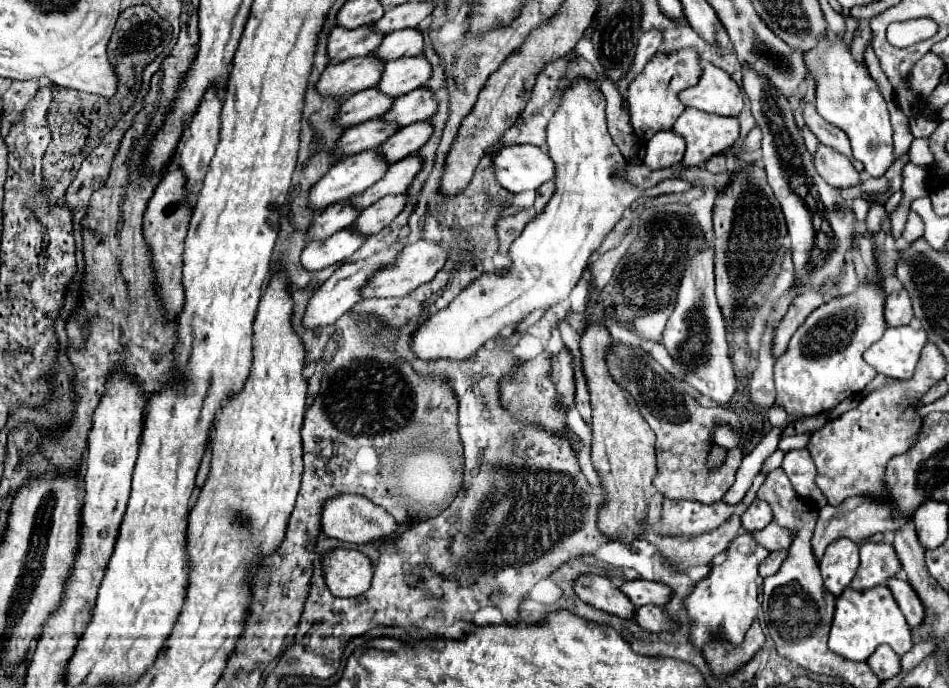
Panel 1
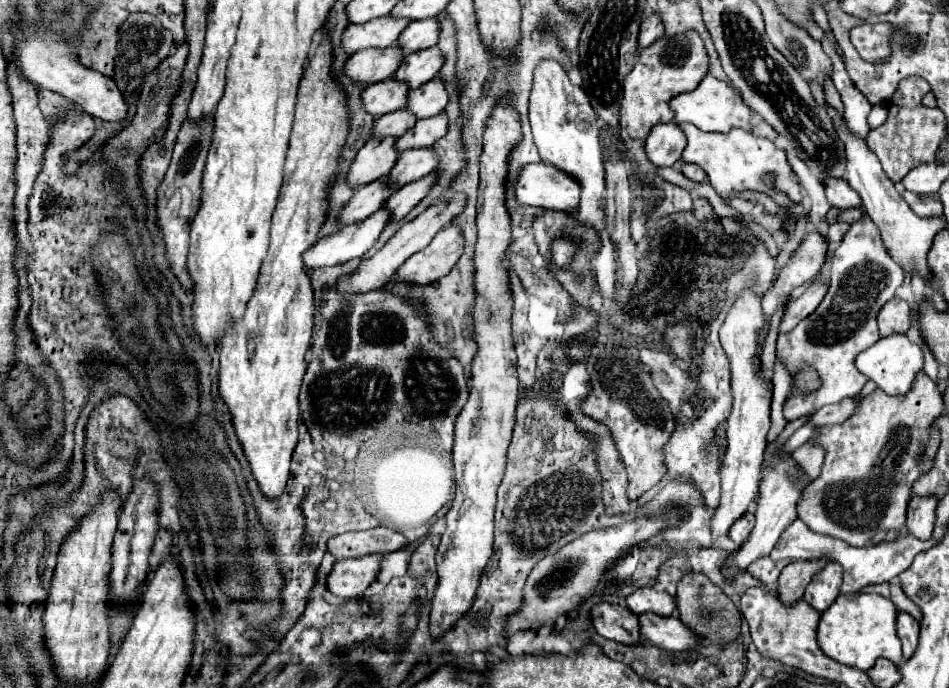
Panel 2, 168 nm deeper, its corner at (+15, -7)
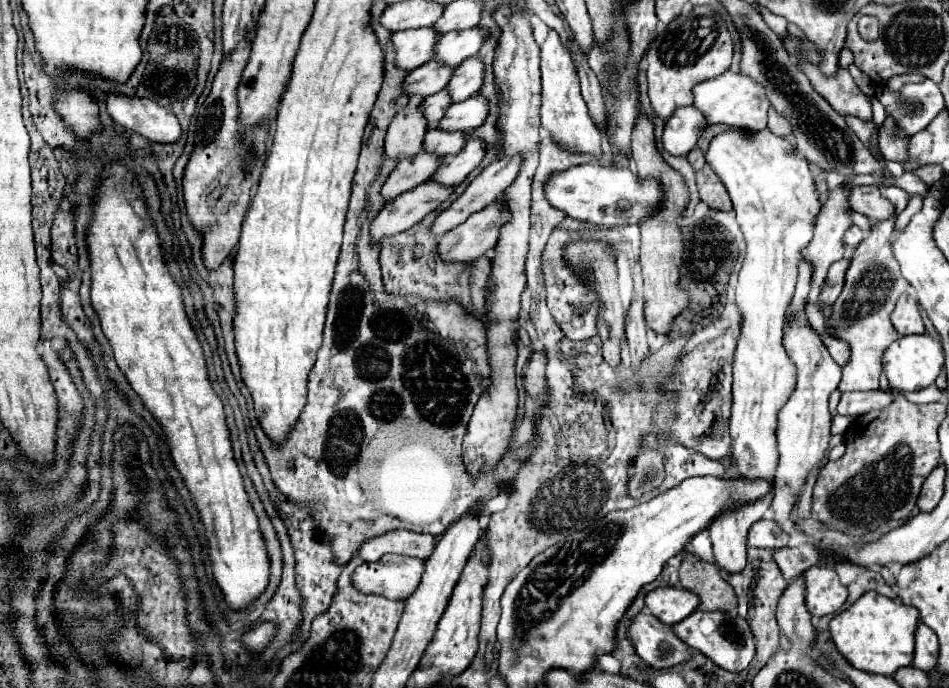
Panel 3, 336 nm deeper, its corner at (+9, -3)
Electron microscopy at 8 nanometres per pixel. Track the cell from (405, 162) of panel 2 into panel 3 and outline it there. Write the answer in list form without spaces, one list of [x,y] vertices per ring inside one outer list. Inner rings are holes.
[[[430,128],[424,140],[424,148],[430,148],[430,152],[438,152],[440,156],[448,156],[460,152],[466,144],[466,138],[466,132],[444,132],[438,128]]]

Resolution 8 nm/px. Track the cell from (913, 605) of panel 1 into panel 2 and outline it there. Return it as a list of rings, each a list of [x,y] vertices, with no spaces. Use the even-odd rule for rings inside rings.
[[[898,612],[896,630],[898,630],[898,638],[900,638],[900,642],[902,642],[904,658],[910,658],[912,652],[916,650],[916,644],[918,644],[920,624],[918,624],[908,612]]]

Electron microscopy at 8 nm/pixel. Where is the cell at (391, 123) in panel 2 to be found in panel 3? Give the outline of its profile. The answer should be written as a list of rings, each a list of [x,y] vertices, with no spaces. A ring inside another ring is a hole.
[[[446,90],[424,98],[422,108],[426,108],[426,120],[430,120],[430,124],[436,126],[444,118],[450,104],[452,104],[452,98],[450,98],[450,92],[446,92]]]

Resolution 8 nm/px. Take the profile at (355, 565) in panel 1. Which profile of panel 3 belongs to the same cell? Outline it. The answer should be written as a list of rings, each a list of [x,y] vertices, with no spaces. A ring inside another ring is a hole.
[[[382,556],[378,562],[366,562],[354,574],[354,584],[362,592],[382,594],[390,600],[406,600],[414,594],[424,574],[424,562],[410,556]]]

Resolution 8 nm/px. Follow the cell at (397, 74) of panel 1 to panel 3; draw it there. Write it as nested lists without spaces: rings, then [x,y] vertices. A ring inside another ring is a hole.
[[[468,28],[458,32],[448,32],[438,40],[436,46],[436,60],[442,60],[450,66],[460,66],[466,58],[476,56],[482,44],[488,38],[488,30],[484,28]]]

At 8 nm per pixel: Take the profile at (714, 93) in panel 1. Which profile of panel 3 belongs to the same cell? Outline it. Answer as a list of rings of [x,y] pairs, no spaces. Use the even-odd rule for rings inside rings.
[[[728,70],[694,88],[694,106],[704,112],[710,124],[722,122],[728,126],[738,126],[742,130],[764,130],[770,100],[766,96],[766,90],[756,80],[750,80],[750,76],[746,74],[734,74]]]

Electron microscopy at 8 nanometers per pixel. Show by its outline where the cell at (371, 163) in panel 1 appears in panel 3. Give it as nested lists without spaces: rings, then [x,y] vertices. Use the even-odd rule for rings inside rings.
[[[410,102],[402,108],[386,134],[386,154],[394,160],[416,156],[422,152],[424,134],[428,132],[428,120],[424,118],[420,102]]]

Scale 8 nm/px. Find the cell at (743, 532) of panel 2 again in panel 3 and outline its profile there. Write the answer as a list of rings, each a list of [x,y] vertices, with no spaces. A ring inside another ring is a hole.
[[[760,520],[758,524],[754,524],[754,528],[750,528],[748,546],[780,550],[780,548],[788,546],[788,534],[776,522]]]

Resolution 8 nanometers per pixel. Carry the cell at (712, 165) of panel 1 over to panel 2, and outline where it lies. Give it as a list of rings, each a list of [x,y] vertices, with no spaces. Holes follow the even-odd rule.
[[[682,164],[682,174],[684,174],[688,180],[692,180],[692,182],[708,184],[706,172],[704,172],[700,166],[694,166],[694,164]]]

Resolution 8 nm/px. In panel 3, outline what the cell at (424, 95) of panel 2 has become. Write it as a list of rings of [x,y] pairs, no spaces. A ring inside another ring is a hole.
[[[476,56],[464,60],[456,68],[456,72],[454,72],[454,76],[452,76],[450,84],[448,84],[450,96],[454,96],[454,102],[468,100],[470,96],[480,92],[480,88],[484,84],[484,74],[486,74],[484,70],[486,70],[484,62],[480,58],[476,58]]]

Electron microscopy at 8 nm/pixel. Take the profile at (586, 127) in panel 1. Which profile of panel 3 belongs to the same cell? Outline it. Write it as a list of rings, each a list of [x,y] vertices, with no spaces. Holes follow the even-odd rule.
[[[550,30],[546,36],[546,42],[542,44],[542,110],[540,110],[542,126],[548,128],[552,138],[560,142],[570,152],[580,154],[600,154],[600,142],[602,132],[596,128],[596,124],[590,120],[586,102],[580,94],[580,80],[574,66],[574,60],[570,56],[570,50],[560,42],[560,36]]]

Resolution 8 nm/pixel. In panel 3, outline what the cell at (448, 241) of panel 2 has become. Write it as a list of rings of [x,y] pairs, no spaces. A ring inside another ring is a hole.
[[[504,198],[494,200],[480,212],[474,212],[464,224],[446,232],[440,238],[440,252],[446,260],[478,260],[488,250],[496,248],[500,228],[510,220],[510,210]]]

